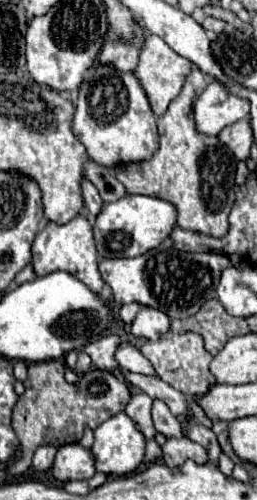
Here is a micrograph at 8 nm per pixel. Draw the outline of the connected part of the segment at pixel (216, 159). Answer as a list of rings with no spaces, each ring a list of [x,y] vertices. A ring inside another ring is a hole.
[[[195,67],[187,77],[181,93],[171,101],[159,119],[159,149],[151,159],[111,167],[111,173],[125,185],[131,195],[157,195],[177,207],[177,225],[211,237],[223,237],[229,229],[227,215],[235,201],[235,167],[233,153],[219,141],[197,133],[193,121],[193,101],[207,87],[205,75]]]

